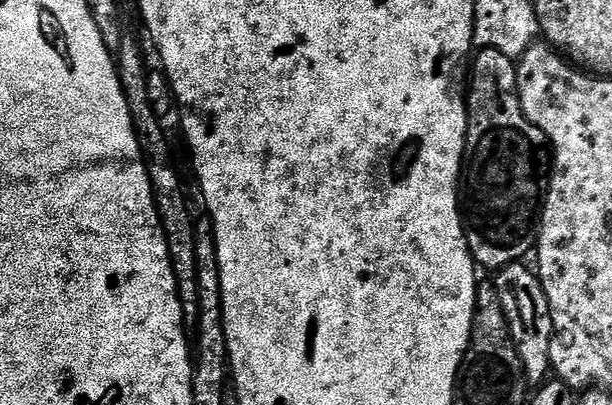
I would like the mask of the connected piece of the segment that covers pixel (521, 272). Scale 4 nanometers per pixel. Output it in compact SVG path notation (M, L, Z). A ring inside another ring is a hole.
M526 263L505 265L503 269L497 270L493 282L500 295L500 303L504 303L504 315L508 319L510 334L520 355L520 363L524 367L527 382L534 387L541 386L552 373L550 348L554 328L548 307L548 295L544 295L544 287L537 272L531 266L529 269Z

